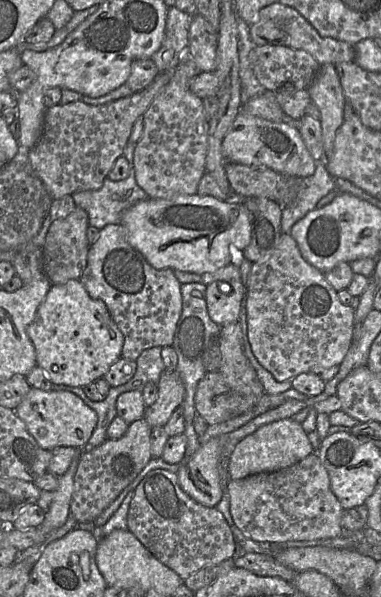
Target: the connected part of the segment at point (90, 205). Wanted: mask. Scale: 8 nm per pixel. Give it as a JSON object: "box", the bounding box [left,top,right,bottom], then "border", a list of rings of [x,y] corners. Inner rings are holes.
{"box":[71,165,149,230],"border":[[[132,165],[129,176],[124,180],[112,181],[107,177],[100,189],[76,192],[71,196],[76,206],[87,212],[89,225],[99,230],[108,224],[120,224],[124,211],[149,198],[148,194],[137,184]]]}

